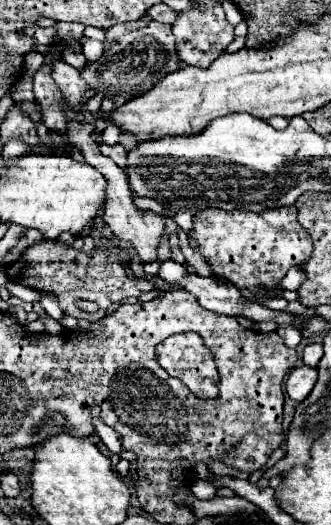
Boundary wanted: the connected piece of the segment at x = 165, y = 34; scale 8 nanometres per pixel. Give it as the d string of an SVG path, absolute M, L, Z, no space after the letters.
M138 19L128 23L118 23L106 29L104 53L98 61L86 63L86 69L80 71L80 77L102 97L110 97L114 107L128 103L130 99L150 91L166 75L180 71L182 61L176 53L176 37L172 25L156 23L154 19Z

